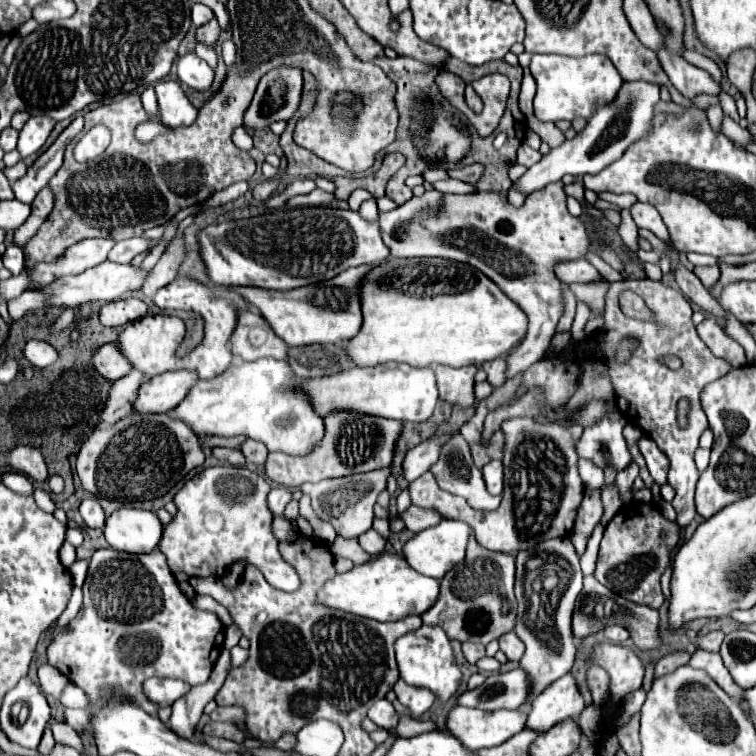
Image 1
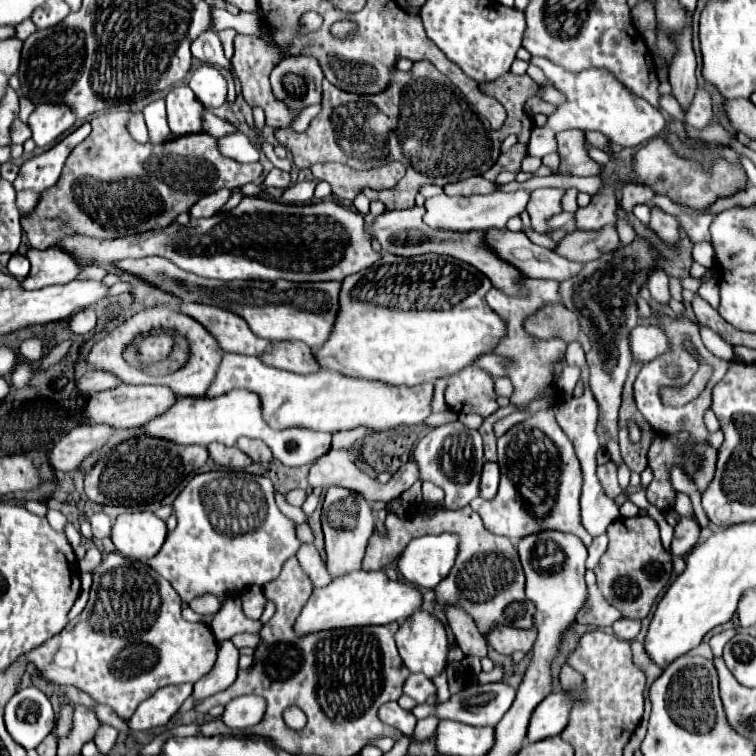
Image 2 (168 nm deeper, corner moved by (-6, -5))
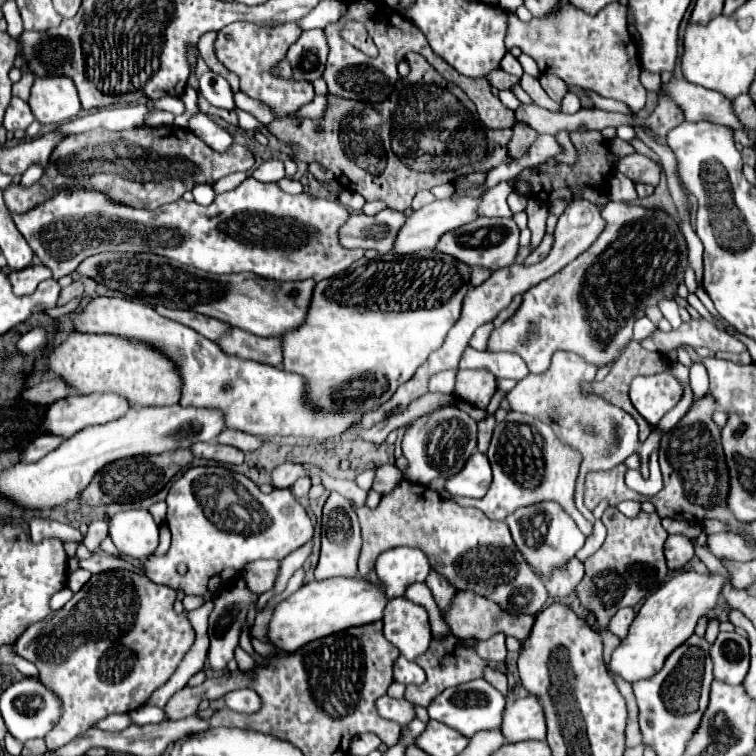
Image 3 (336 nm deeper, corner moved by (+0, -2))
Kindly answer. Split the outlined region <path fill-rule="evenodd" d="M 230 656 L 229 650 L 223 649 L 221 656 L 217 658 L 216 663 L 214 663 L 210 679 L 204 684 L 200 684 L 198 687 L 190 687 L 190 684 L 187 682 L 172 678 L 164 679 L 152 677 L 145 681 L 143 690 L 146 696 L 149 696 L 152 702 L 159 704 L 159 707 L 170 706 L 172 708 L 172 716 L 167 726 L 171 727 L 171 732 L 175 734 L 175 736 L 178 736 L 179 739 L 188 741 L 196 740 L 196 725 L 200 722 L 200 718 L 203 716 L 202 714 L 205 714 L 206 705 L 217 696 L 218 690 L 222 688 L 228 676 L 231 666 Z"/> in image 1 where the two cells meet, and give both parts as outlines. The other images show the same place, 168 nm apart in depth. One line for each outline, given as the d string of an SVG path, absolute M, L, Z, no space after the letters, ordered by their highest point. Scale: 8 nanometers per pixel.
M223 649L221 656L214 663L210 679L198 687L191 687L189 695L182 696L172 704L172 716L167 726L171 727L171 732L179 739L196 740L196 725L202 714L205 714L206 705L217 696L228 676L230 656L229 650Z
M152 677L145 681L143 690L152 702L159 704L159 707L172 707L174 701L189 695L191 687L182 680Z

